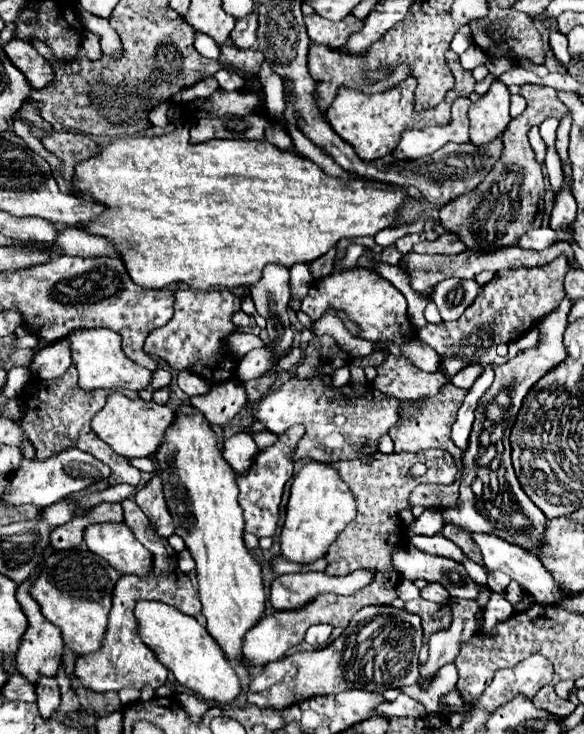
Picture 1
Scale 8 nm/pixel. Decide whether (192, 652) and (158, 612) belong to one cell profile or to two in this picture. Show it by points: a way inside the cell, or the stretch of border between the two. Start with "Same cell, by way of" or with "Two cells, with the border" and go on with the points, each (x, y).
Same cell, by way of (193, 638)

